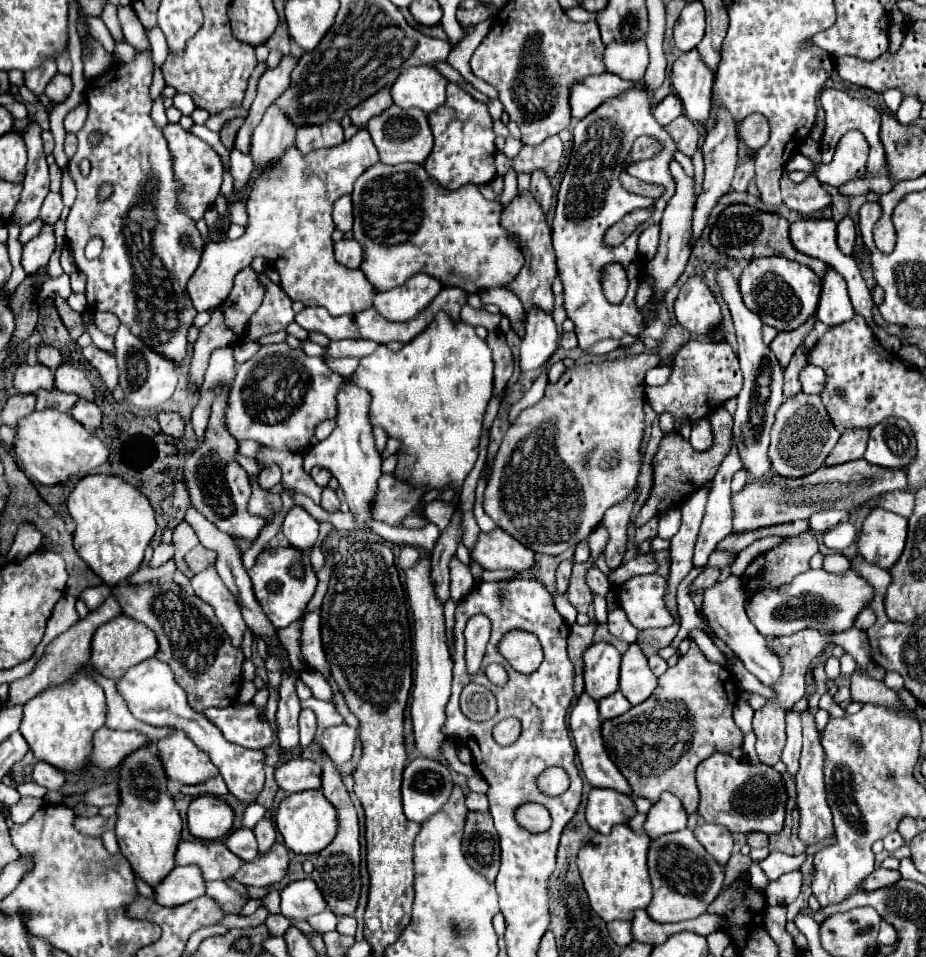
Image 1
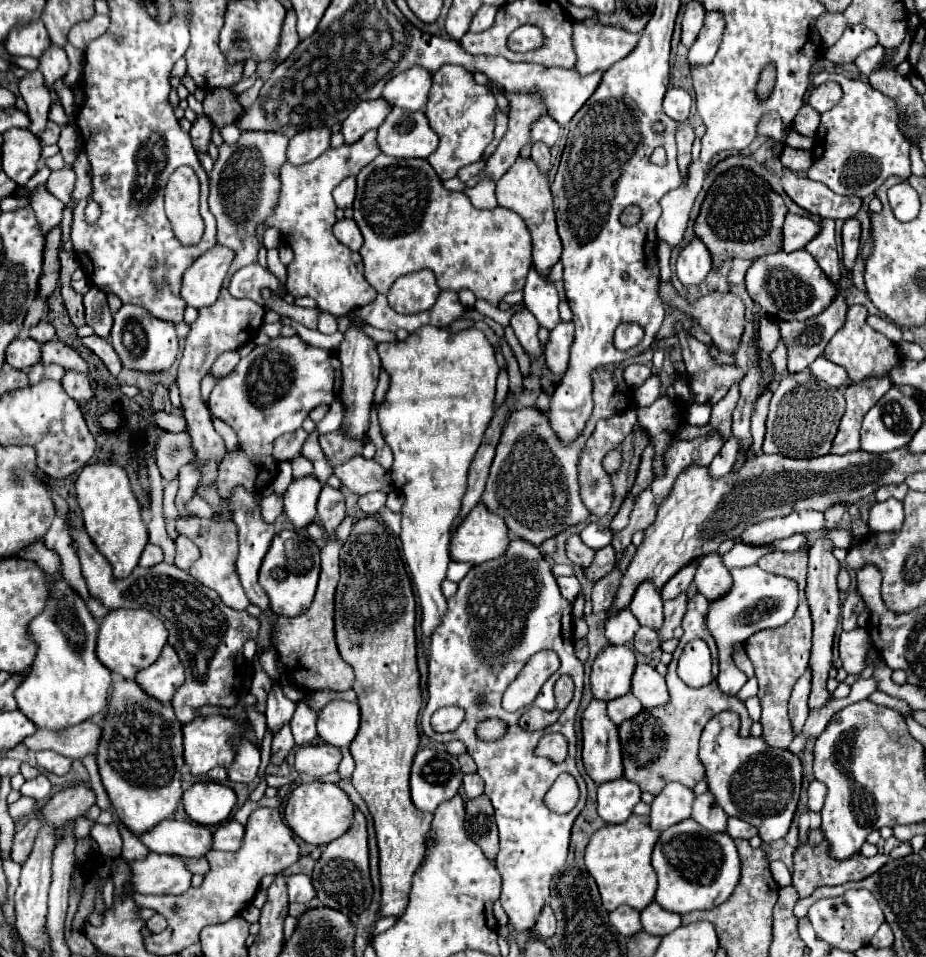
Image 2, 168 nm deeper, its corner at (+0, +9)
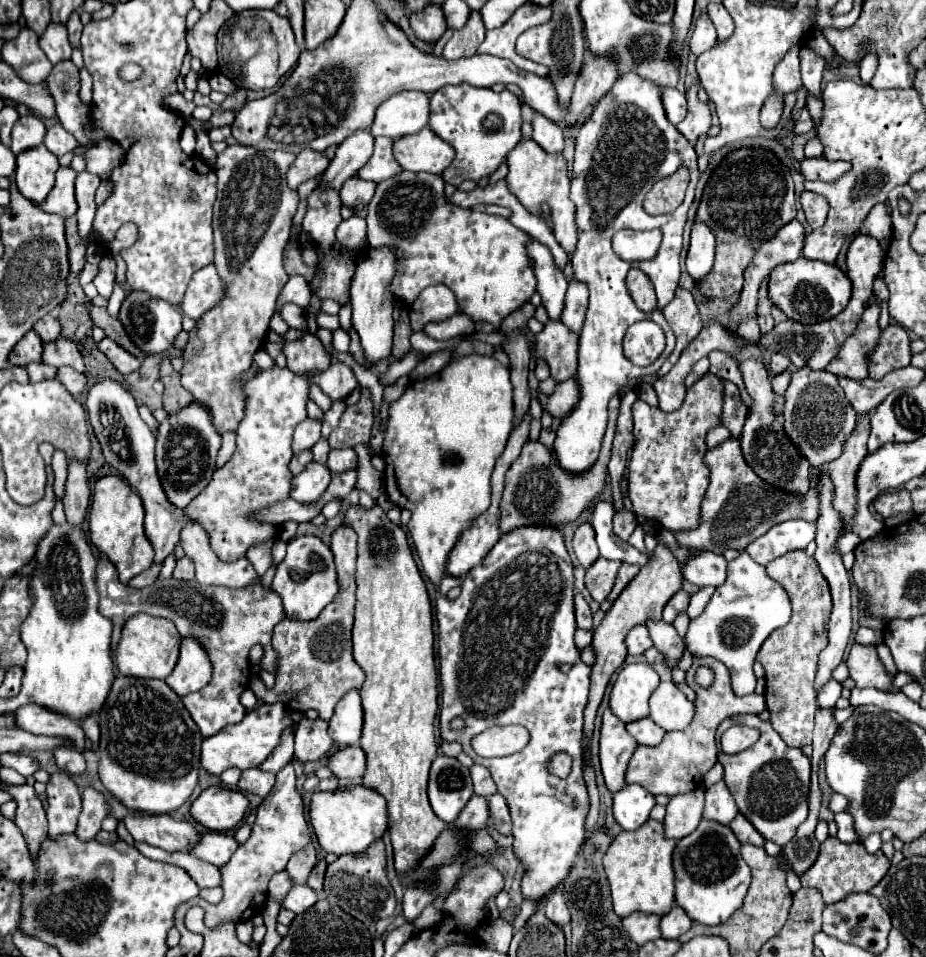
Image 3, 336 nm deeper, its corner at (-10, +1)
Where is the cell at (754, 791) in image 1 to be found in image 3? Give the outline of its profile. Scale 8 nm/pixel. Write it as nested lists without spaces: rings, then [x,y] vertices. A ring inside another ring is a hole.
[[[736,715],[722,721],[716,737],[720,739],[722,733],[732,725],[760,729],[760,741],[738,755],[726,755],[718,747],[718,761],[724,767],[724,781],[736,799],[738,811],[762,833],[764,839],[784,847],[808,817],[810,759],[800,749],[788,747],[780,735],[774,733],[772,725],[760,721],[758,715]]]

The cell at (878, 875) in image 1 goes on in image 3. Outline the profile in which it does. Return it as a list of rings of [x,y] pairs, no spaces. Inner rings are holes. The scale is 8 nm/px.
[[[828,837],[820,845],[820,855],[814,861],[812,869],[800,875],[800,881],[802,881],[802,887],[818,889],[826,903],[836,903],[850,893],[870,891],[888,873],[888,869],[890,869],[890,861],[884,857],[882,851],[872,855],[860,843],[842,843],[836,837]]]

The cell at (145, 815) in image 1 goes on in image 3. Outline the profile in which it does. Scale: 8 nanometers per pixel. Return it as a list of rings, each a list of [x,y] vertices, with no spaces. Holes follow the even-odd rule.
[[[118,675],[100,711],[100,733],[100,781],[126,809],[148,815],[174,813],[192,795],[202,735],[164,681]]]

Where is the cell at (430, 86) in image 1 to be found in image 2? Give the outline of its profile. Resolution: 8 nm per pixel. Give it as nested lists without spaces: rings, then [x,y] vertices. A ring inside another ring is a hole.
[[[412,67],[406,73],[392,77],[382,91],[382,97],[392,105],[406,111],[422,111],[428,101],[432,75],[422,67]]]

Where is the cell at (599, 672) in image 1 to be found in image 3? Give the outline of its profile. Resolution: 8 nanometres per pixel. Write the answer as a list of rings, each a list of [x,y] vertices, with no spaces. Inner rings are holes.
[[[630,663],[620,673],[610,693],[610,711],[624,723],[648,717],[648,699],[660,683],[650,663]]]

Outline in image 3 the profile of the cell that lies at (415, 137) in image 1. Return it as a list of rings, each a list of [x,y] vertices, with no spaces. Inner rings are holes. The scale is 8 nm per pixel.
[[[430,127],[394,141],[394,157],[402,169],[440,175],[454,159],[454,149]]]

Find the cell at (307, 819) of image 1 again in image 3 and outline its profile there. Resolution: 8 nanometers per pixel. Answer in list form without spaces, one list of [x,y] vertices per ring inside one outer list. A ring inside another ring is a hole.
[[[362,785],[330,791],[316,791],[310,801],[310,823],[322,849],[334,855],[364,851],[386,831],[386,801]]]

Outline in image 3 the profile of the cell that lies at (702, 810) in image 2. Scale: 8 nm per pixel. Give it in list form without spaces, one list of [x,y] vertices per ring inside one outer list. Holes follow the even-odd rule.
[[[718,781],[716,785],[706,789],[704,819],[716,821],[720,825],[730,825],[736,815],[738,815],[738,807],[734,803],[732,793],[724,785],[724,781]]]

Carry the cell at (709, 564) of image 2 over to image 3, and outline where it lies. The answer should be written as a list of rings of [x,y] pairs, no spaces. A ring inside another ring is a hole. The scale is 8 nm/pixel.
[[[662,527],[658,529],[656,533],[656,539],[664,541],[666,545],[670,545],[670,549],[680,555],[680,561],[684,561],[684,567],[682,567],[682,573],[684,573],[684,579],[698,585],[698,587],[720,587],[724,581],[726,581],[726,559],[722,555],[716,555],[716,553],[710,553],[710,551],[704,551],[704,553],[696,553],[696,555],[690,555],[686,549],[680,549],[676,547],[676,541],[674,537]]]

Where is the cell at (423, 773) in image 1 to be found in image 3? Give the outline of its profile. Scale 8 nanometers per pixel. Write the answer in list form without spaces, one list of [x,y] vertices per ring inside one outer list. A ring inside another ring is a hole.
[[[438,755],[430,769],[428,799],[436,813],[446,823],[452,823],[472,797],[470,769],[458,759]]]

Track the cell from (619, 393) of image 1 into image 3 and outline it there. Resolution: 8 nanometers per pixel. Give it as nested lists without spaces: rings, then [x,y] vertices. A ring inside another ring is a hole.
[[[618,395],[610,399],[608,405],[608,429],[602,441],[602,449],[598,455],[598,461],[584,473],[568,473],[562,469],[554,457],[554,449],[548,449],[540,441],[526,441],[522,447],[520,457],[512,463],[512,467],[506,471],[506,483],[504,493],[500,501],[500,531],[510,533],[518,527],[528,525],[540,525],[540,527],[554,527],[562,529],[566,523],[576,521],[584,509],[588,509],[596,501],[596,489],[602,489],[606,485],[606,465],[610,457],[610,445],[616,429],[616,417],[618,417]]]

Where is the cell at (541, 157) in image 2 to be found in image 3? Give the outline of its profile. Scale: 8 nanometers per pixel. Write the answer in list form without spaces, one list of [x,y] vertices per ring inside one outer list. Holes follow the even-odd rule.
[[[538,113],[534,115],[534,141],[546,151],[546,153],[560,153],[564,149],[564,135],[560,125],[554,125],[552,121],[540,117]]]

